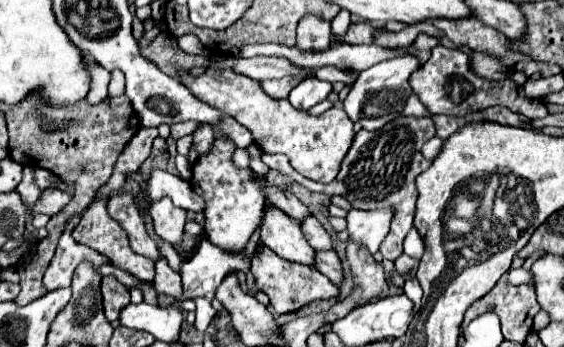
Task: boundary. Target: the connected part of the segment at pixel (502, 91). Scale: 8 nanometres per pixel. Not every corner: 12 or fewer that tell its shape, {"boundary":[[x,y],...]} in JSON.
{"boundary":[[435,46],[411,86],[433,114],[465,116],[505,106],[545,118],[511,78],[487,82],[469,56]]}

